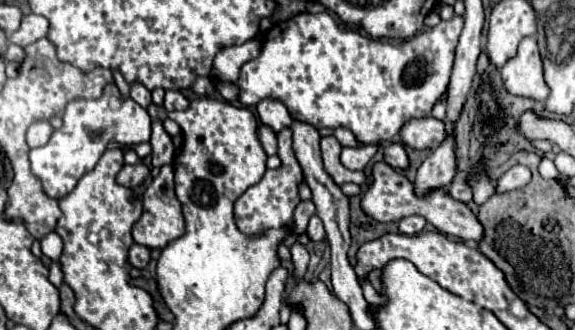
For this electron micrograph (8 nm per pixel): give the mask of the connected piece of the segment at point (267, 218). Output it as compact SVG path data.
M284 129L278 133L278 157L282 161L282 167L278 167L276 171L266 171L262 181L252 185L250 189L246 189L246 193L242 197L238 197L238 201L234 205L236 225L246 235L258 235L264 229L272 229L272 227L284 227L284 225L294 227L292 213L294 213L296 205L300 203L298 183L302 181L302 169L292 151L292 131L290 129Z

